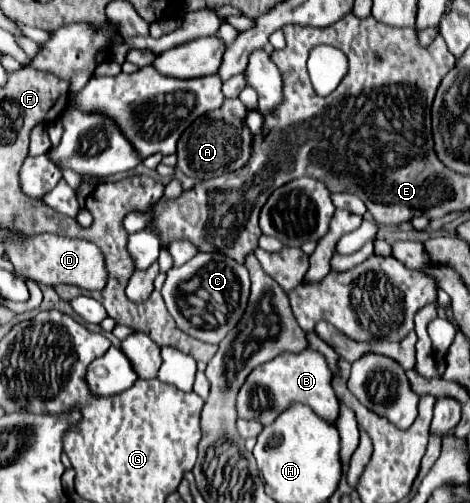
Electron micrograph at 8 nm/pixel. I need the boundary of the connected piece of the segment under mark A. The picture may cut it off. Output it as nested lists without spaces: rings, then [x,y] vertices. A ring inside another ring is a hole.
[[[239,98],[225,100],[219,110],[197,118],[177,142],[177,168],[191,178],[211,178],[243,168],[251,158],[253,136],[245,124],[247,108]]]

